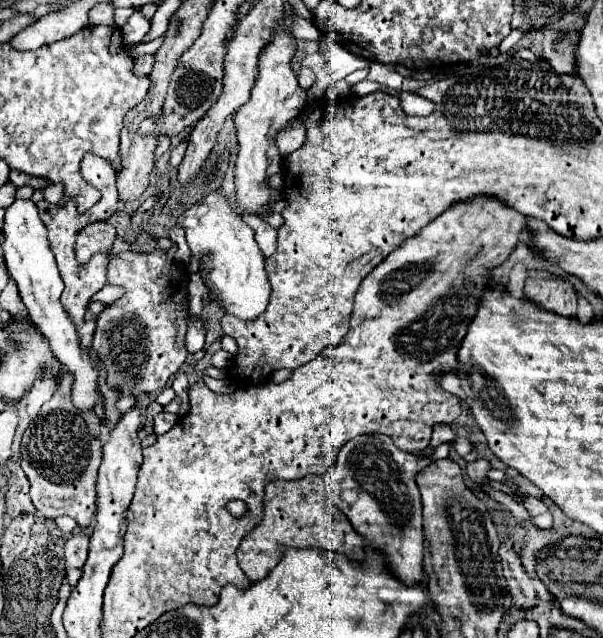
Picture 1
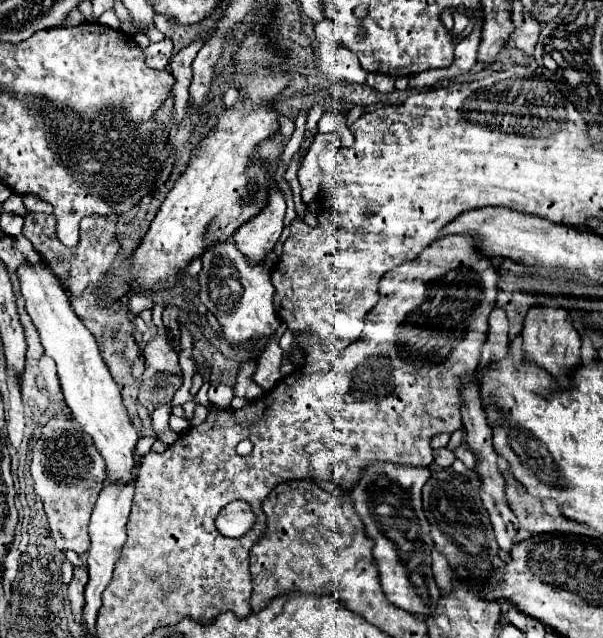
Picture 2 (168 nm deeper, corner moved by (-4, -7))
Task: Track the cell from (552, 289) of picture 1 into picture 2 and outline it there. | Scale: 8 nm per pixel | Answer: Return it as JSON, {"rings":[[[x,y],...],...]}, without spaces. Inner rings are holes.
{"rings":[[[548,297],[548,305],[534,305],[528,309],[522,329],[524,339],[524,355],[540,363],[540,367],[548,369],[556,375],[558,383],[568,385],[568,371],[580,363],[580,335],[570,321],[570,311],[556,307],[554,297]]]}

